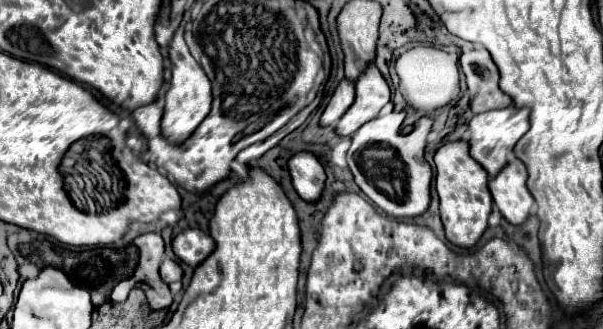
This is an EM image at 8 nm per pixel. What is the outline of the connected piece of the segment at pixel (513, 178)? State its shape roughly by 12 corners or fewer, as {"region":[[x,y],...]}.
{"region":[[511,158],[489,180],[493,200],[511,224],[533,208],[527,168]]}

